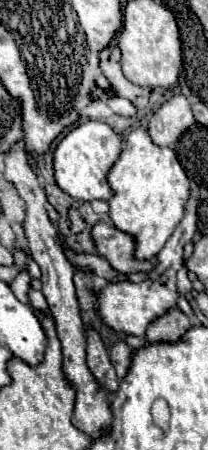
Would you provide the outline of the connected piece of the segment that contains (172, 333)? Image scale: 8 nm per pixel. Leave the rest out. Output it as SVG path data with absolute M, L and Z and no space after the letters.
M170 310L162 318L154 320L146 330L148 342L178 342L188 330L190 320L180 310Z

